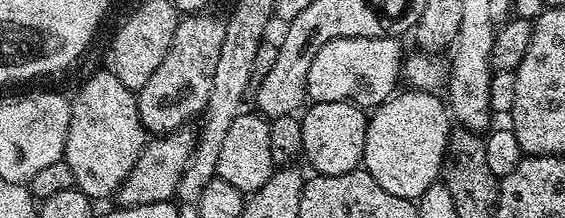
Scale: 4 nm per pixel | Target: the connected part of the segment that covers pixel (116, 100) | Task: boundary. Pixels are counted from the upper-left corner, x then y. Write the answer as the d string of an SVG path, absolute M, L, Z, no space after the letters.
M103 71L93 74L70 98L70 103L69 135L63 156L73 167L75 188L92 199L110 193L112 196L137 163L145 144L136 94L117 75Z

